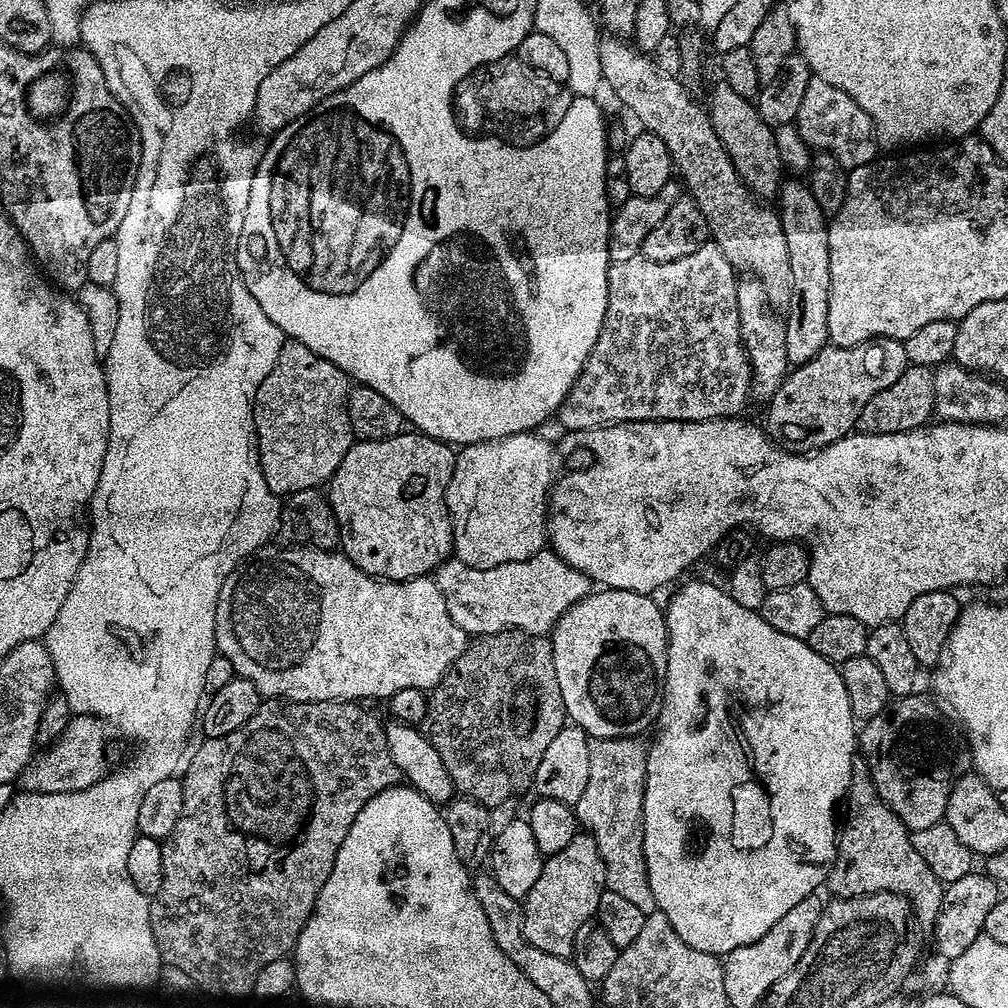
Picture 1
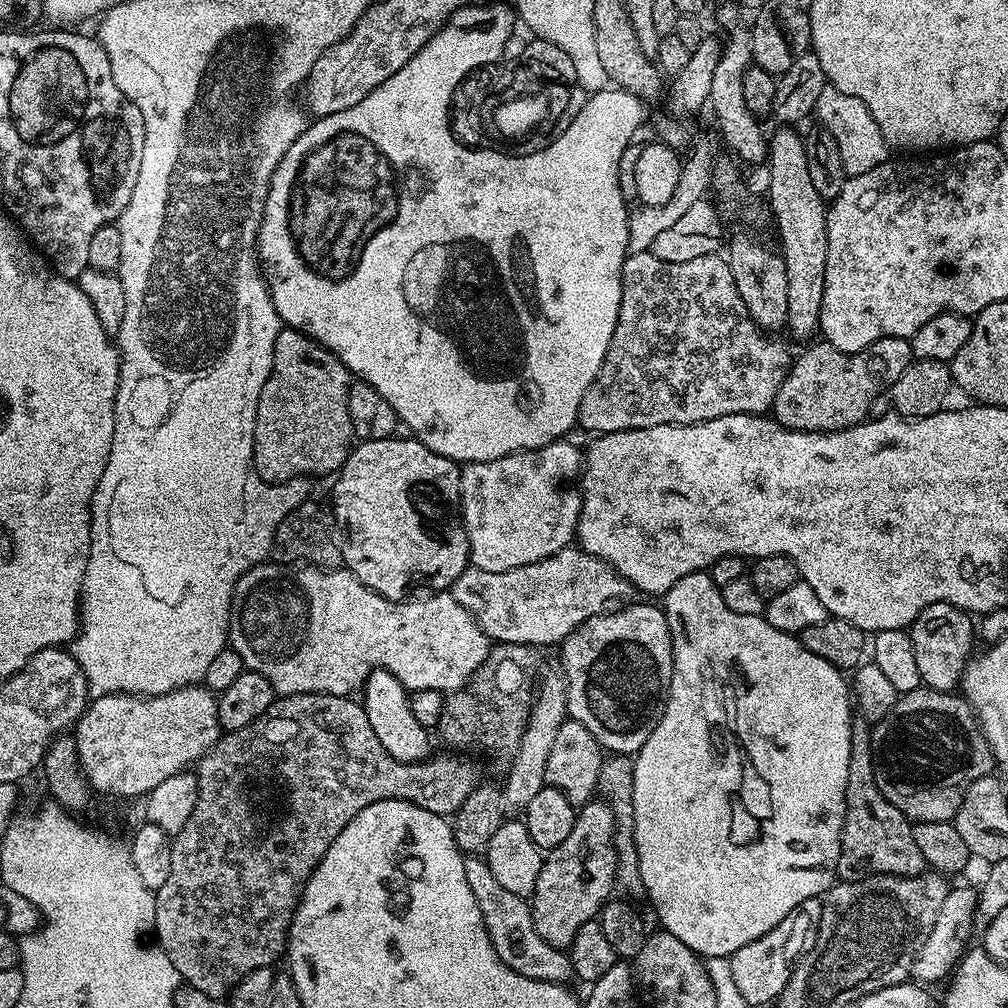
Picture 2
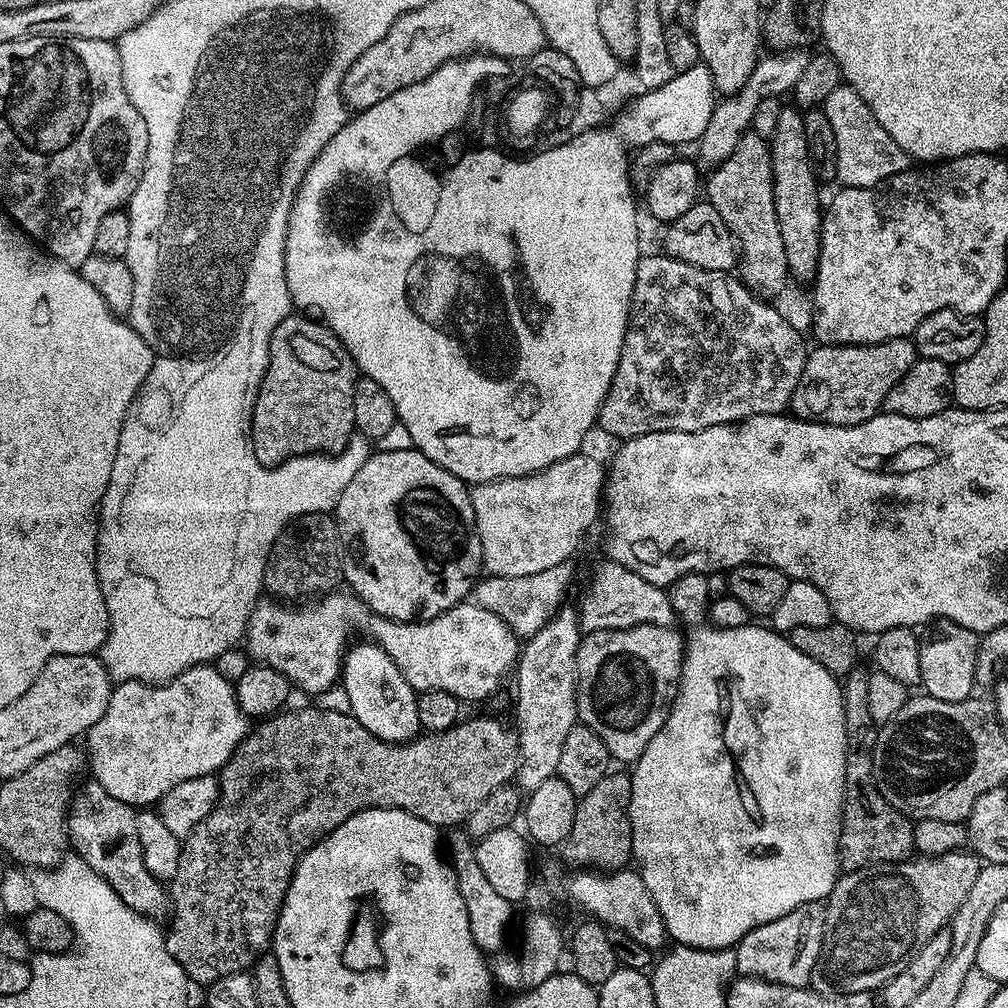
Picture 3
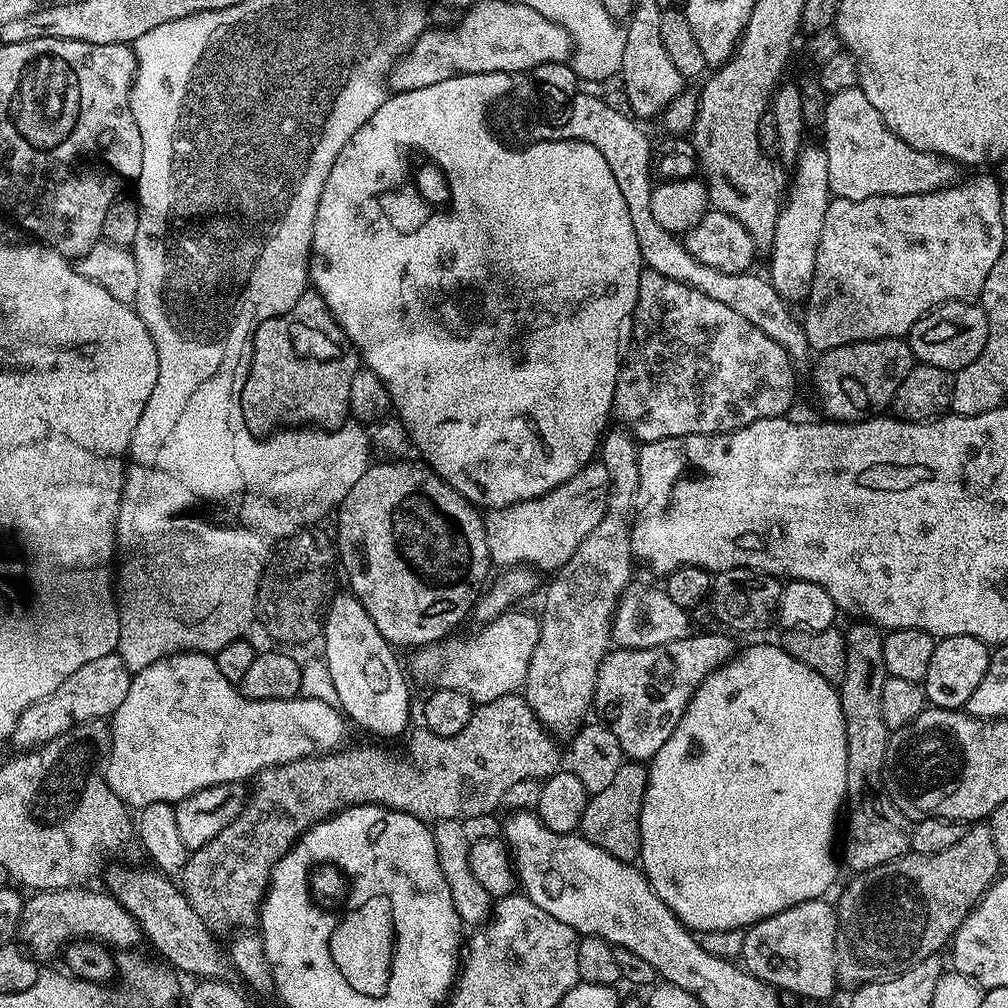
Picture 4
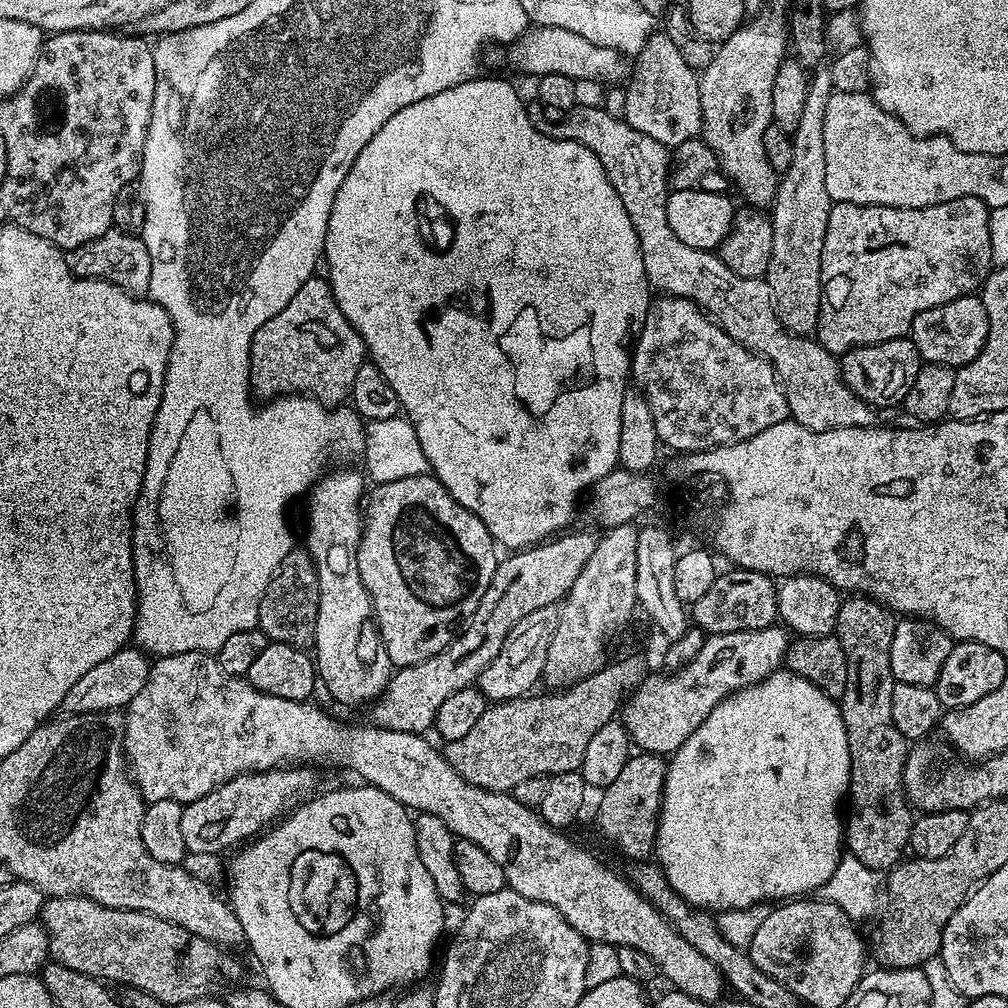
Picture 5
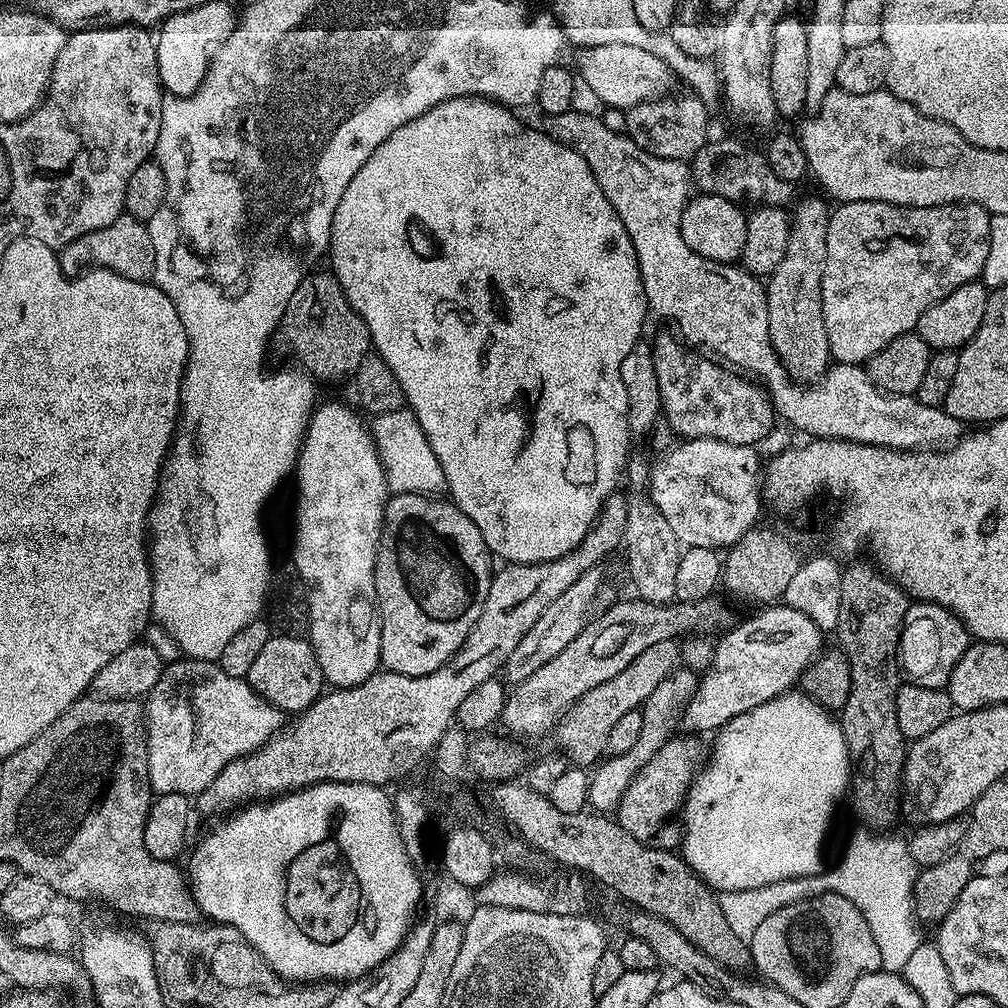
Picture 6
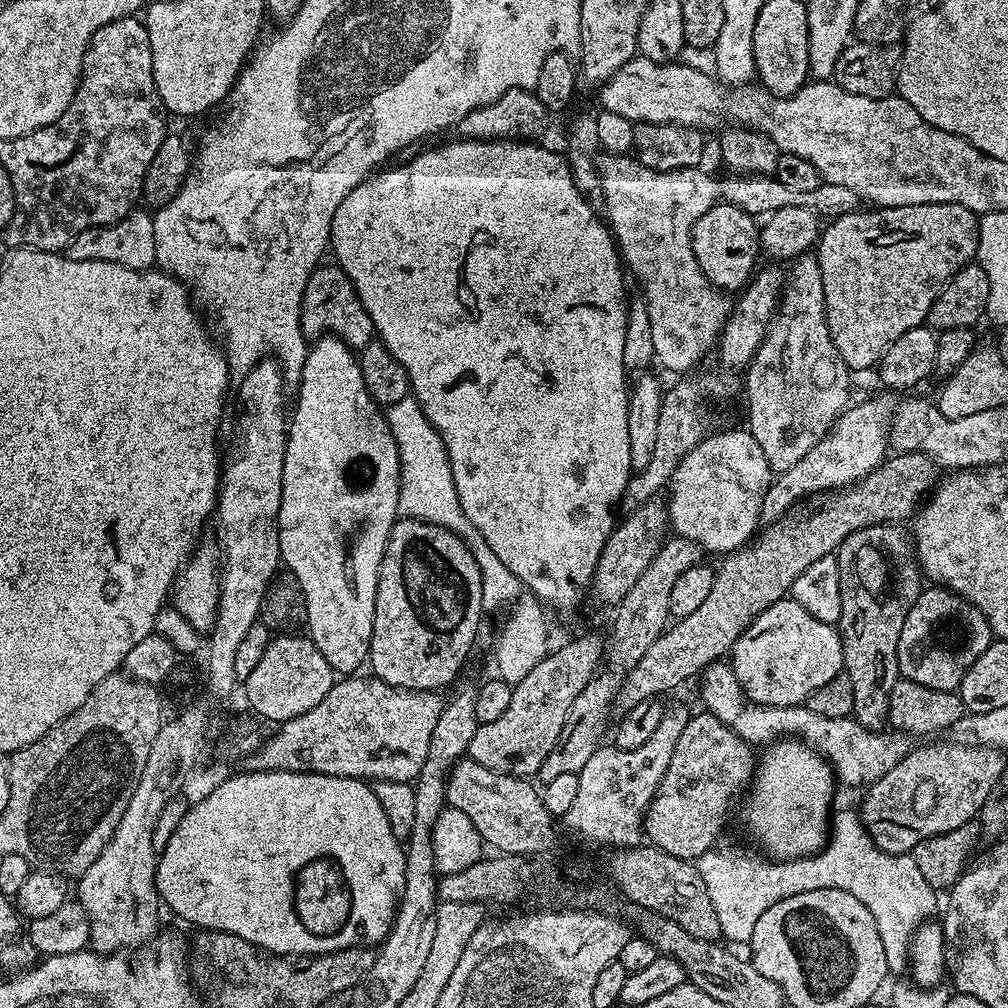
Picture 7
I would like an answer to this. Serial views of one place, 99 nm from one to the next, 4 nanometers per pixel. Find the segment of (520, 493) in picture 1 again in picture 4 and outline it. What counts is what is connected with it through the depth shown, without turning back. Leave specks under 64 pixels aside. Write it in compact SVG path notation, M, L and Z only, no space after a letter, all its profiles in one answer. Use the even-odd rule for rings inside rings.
M593 462L538 500L520 500L489 511L484 529L493 565L501 569L531 566L536 570L542 568L547 574L555 573L568 561L570 554L582 546L582 538L602 522L611 488L606 466Z

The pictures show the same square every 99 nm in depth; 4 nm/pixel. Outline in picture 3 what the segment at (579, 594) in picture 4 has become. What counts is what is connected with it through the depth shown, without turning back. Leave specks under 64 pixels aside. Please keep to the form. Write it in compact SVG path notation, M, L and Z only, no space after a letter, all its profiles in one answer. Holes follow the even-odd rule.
M569 606L561 607L538 630L538 634L527 637L520 649L520 659L516 661L514 677L516 676L516 735L520 737L520 765L516 771L515 787L525 793L533 792L546 778L556 775L558 758L562 758L562 746L566 742L566 734L578 723L576 711L576 655L580 649L582 631L577 609Z

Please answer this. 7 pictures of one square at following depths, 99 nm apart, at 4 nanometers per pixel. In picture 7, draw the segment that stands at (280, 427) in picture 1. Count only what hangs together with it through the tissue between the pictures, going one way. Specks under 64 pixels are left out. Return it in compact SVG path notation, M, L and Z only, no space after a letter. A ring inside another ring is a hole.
M335 262L321 263L310 274L300 307L300 328L305 337L332 337L353 350L365 348L376 336L376 327L366 312L350 278Z

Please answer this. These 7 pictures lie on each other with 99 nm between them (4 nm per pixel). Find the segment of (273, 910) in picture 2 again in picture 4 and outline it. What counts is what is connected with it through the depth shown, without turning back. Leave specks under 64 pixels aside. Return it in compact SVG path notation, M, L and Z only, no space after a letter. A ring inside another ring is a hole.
M514 692L494 698L494 702L476 704L470 722L466 722L465 728L458 730L458 734L439 736L427 730L419 731L413 731L407 737L408 756L391 756L382 748L370 748L366 744L361 748L345 746L335 752L307 756L289 764L280 764L277 768L267 768L255 777L240 816L234 818L234 822L230 822L218 838L206 842L206 846L195 849L188 857L182 873L182 891L198 918L202 918L214 934L255 929L276 863L295 846L307 828L313 828L343 808L352 808L356 804L380 804L383 808L405 812L425 822L469 822L475 816L484 816L496 807L499 809L504 803L506 790L510 790L514 782L543 781L562 768L562 748L556 745L557 737L544 727L523 695Z

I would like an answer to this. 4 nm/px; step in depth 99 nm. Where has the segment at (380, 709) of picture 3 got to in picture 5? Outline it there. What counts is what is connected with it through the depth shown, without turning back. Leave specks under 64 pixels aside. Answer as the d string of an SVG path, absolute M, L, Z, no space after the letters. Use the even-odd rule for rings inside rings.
M346 470L337 475L324 474L312 485L306 496L306 501L308 500L306 550L311 554L318 574L318 622L316 623L314 663L319 683L340 704L366 703L367 705L384 692L394 666L386 654L386 646L380 637L380 629L376 627L372 599L368 597L366 586L362 586L362 578L358 574L356 555L360 545L362 501L366 496L366 487L364 488L366 480L359 471L357 472Z

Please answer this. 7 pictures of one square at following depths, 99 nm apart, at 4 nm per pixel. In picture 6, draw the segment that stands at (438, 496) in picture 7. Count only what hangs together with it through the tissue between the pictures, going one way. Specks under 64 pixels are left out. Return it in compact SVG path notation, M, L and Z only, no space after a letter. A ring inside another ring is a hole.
M405 406L390 410L390 414L375 417L370 427L380 461L384 464L389 493L409 492L435 497L439 493L436 491L445 487L442 466L438 466L438 457L434 450L430 450L430 442L426 442L426 434L422 434L422 426L418 426L418 418L414 418L411 408Z

